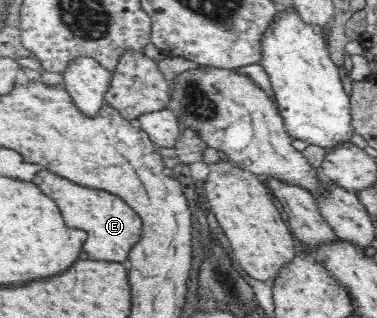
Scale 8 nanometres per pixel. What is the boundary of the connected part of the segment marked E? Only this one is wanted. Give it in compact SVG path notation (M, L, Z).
M44 169L35 173L33 181L39 190L57 203L62 220L68 227L88 234L82 250L87 252L89 258L126 264L129 250L141 238L142 220L122 198L107 191L71 182Z

